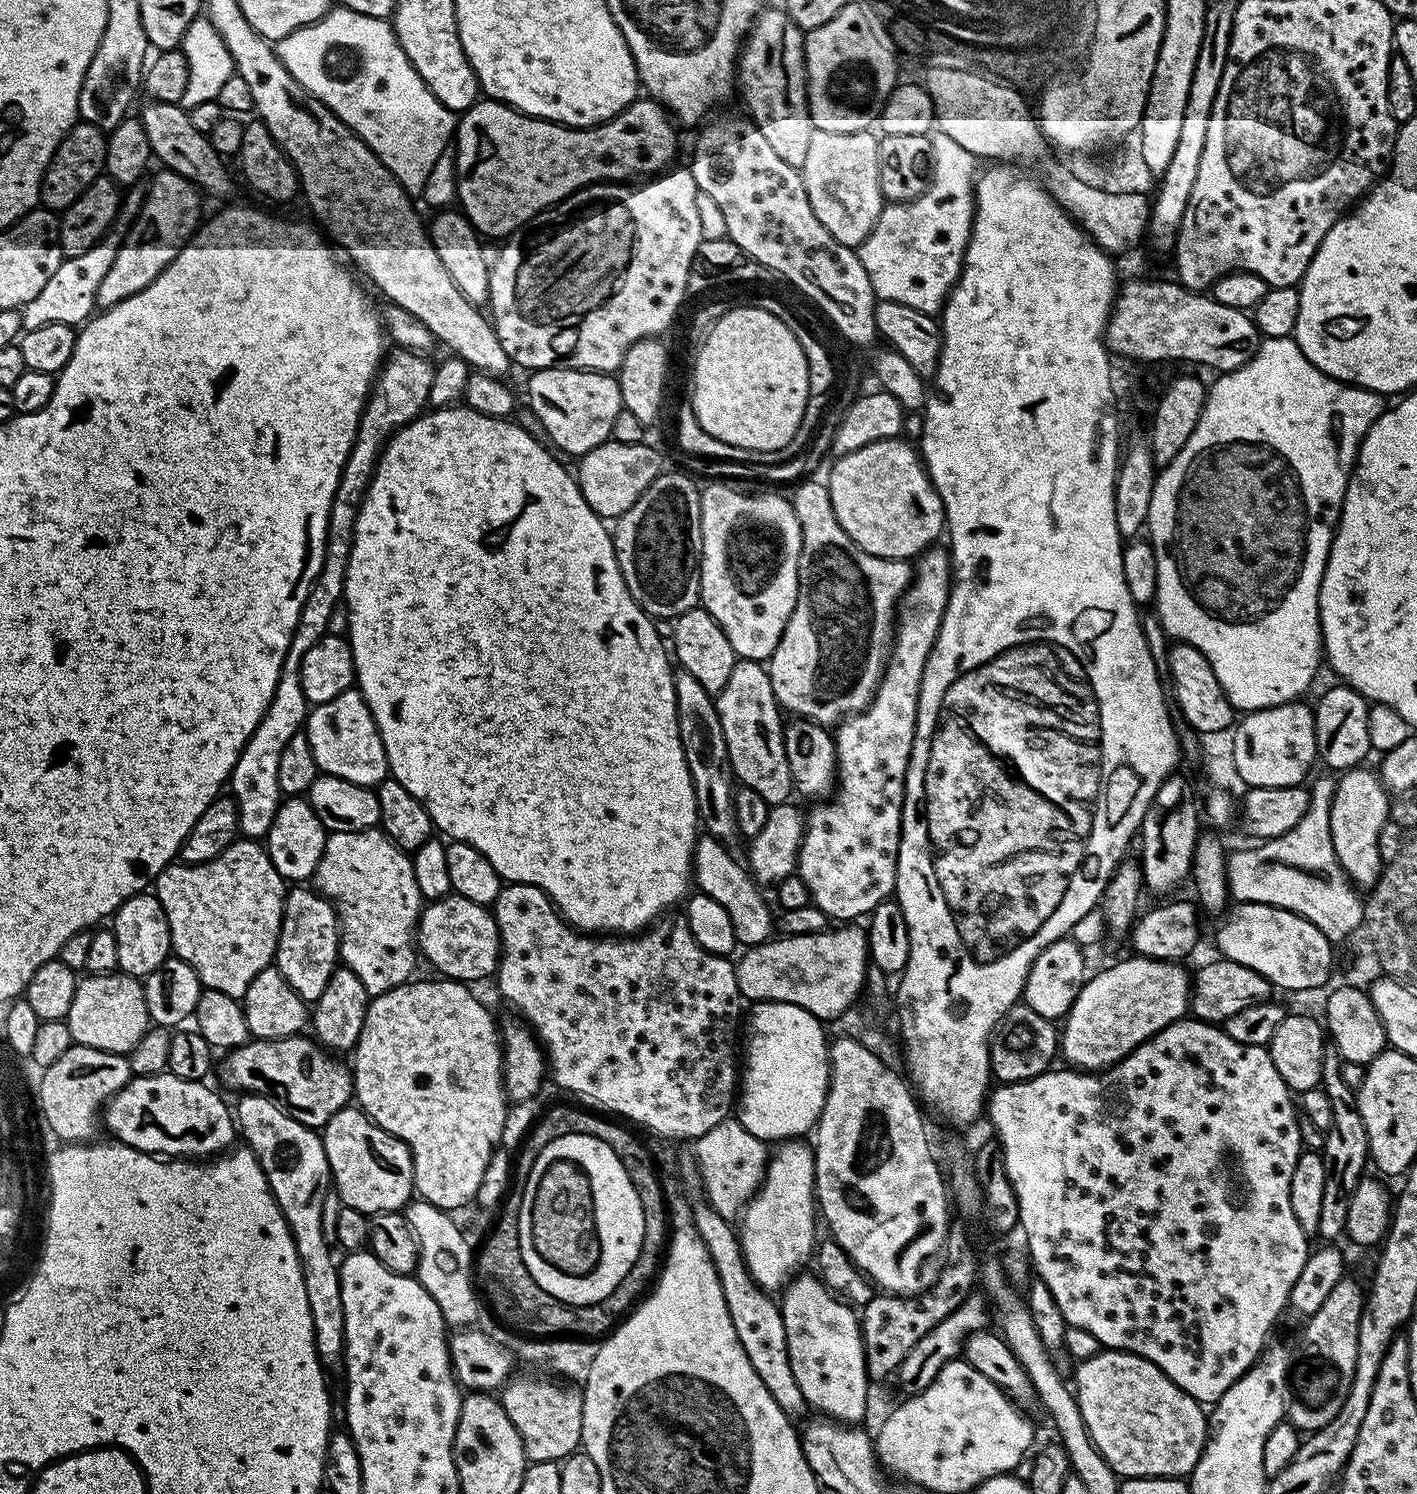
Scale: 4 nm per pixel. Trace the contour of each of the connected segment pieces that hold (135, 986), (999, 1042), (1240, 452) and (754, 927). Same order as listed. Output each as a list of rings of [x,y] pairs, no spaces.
[[[123,974],[85,975],[76,985],[74,1002],[70,1002],[66,1019],[75,1043],[94,1046],[94,1050],[127,1054],[134,1046],[138,1046],[138,1038],[142,1038],[142,1034],[150,1027],[144,985],[137,977]]]
[[[1018,1002],[992,1030],[988,1057],[992,1075],[1000,1084],[1017,1084],[1041,1076],[1053,1067],[1052,1059],[1055,1056],[1058,1056],[1057,1025],[1051,1020],[1042,1018],[1038,1010],[1030,1010],[1028,1004]]]
[[[1292,336],[1261,339],[1256,352],[1245,364],[1233,372],[1217,375],[1215,379],[1208,388],[1208,397],[1198,418],[1198,426],[1194,426],[1194,434],[1190,434],[1190,442],[1182,446],[1174,462],[1159,469],[1150,498],[1146,532],[1158,558],[1155,615],[1160,617],[1160,624],[1173,641],[1193,644],[1208,659],[1233,709],[1240,711],[1241,708],[1241,713],[1247,714],[1299,701],[1303,697],[1300,695],[1311,686],[1312,679],[1316,676],[1316,667],[1322,664],[1318,606],[1322,574],[1340,519],[1340,508],[1348,489],[1348,477],[1352,474],[1356,454],[1360,450],[1360,442],[1372,423],[1386,411],[1386,404],[1380,401],[1383,400],[1381,393],[1357,388],[1355,384],[1343,384],[1318,370],[1318,366],[1311,364],[1306,354],[1302,354]]]
[[[704,834],[696,841],[696,849],[692,851],[692,875],[694,884],[696,884],[703,895],[714,898],[714,902],[726,906],[726,910],[730,914],[730,922],[734,922],[734,934],[736,935],[737,945],[755,946],[758,944],[767,944],[772,932],[772,912],[768,909],[768,904],[764,901],[761,885],[757,884],[752,878],[751,872],[743,863],[740,864],[734,857],[728,853],[729,845],[722,840],[715,840],[713,836]]]

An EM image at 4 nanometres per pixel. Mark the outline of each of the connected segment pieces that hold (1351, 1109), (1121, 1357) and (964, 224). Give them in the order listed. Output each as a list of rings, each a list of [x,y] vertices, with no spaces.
[[[1335,1047],[1324,1049],[1322,1058],[1322,1087],[1330,1098],[1332,1127],[1327,1129],[1328,1141],[1322,1147],[1324,1165],[1326,1166],[1326,1190],[1322,1194],[1322,1210],[1318,1217],[1318,1236],[1324,1242],[1336,1242],[1344,1236],[1346,1218],[1350,1215],[1350,1198],[1354,1186],[1358,1186],[1361,1176],[1365,1175],[1364,1163],[1369,1163],[1368,1135],[1362,1122],[1360,1109],[1356,1107],[1357,1093],[1346,1082],[1342,1082],[1340,1065],[1342,1057]]]
[[[1102,1350],[1094,1354],[1094,1358],[1086,1358],[1079,1361],[1076,1367],[1076,1384],[1074,1380],[1074,1395],[1078,1402],[1078,1410],[1082,1410],[1082,1422],[1086,1422],[1086,1430],[1090,1434],[1092,1444],[1106,1458],[1113,1472],[1120,1478],[1133,1476],[1167,1476],[1169,1478],[1184,1478],[1191,1473],[1192,1468],[1198,1462],[1198,1458],[1204,1449],[1204,1438],[1208,1435],[1208,1422],[1205,1409],[1199,1400],[1187,1396],[1179,1386],[1168,1377],[1154,1362],[1150,1362],[1141,1356],[1135,1356],[1133,1352],[1117,1352],[1115,1350]]]
[[[942,131],[931,135],[928,188],[913,201],[887,203],[871,234],[858,249],[877,299],[896,301],[928,315],[937,315],[960,279],[975,216],[977,157]]]

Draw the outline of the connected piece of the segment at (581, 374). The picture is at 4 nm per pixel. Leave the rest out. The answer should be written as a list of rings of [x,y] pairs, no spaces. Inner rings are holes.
[[[557,366],[537,368],[529,376],[528,404],[562,451],[573,452],[573,457],[579,458],[611,437],[614,418],[622,407],[620,382],[615,375]]]

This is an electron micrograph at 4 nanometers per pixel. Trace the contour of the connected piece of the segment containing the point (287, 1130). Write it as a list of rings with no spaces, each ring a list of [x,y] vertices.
[[[244,1094],[239,1099],[236,1108],[234,1104],[239,1135],[242,1140],[244,1136],[243,1143],[251,1148],[262,1166],[298,1250],[302,1278],[306,1282],[306,1302],[310,1302],[310,1318],[314,1322],[316,1357],[320,1359],[321,1368],[339,1373],[344,1362],[346,1310],[342,1310],[340,1269],[337,1261],[332,1261],[334,1248],[322,1238],[322,1202],[326,1202],[332,1179],[324,1141],[319,1131],[294,1122],[294,1118],[270,1098]]]

